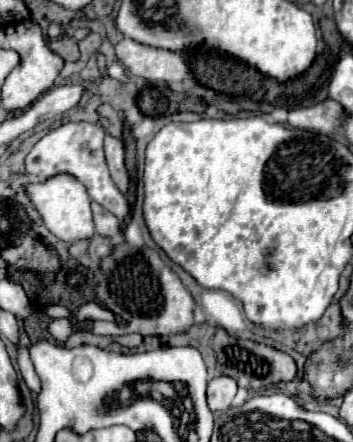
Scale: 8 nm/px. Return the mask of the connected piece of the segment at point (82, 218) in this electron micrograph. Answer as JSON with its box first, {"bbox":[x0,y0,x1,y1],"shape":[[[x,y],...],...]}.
{"bbox":[26,174,96,244],"shape":[[[58,174],[46,182],[32,182],[26,192],[30,192],[32,204],[38,208],[38,214],[42,216],[46,228],[60,240],[72,244],[78,240],[90,240],[96,230],[92,222],[92,208],[90,208],[90,196],[86,188],[68,174]]]}

